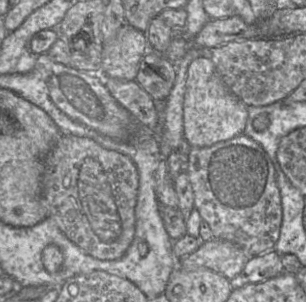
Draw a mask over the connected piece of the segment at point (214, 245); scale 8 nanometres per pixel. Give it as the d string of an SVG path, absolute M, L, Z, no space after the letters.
M212 238L208 241L201 241L194 252L178 259L177 265L184 270L207 268L231 280L242 271L250 257L238 245Z

